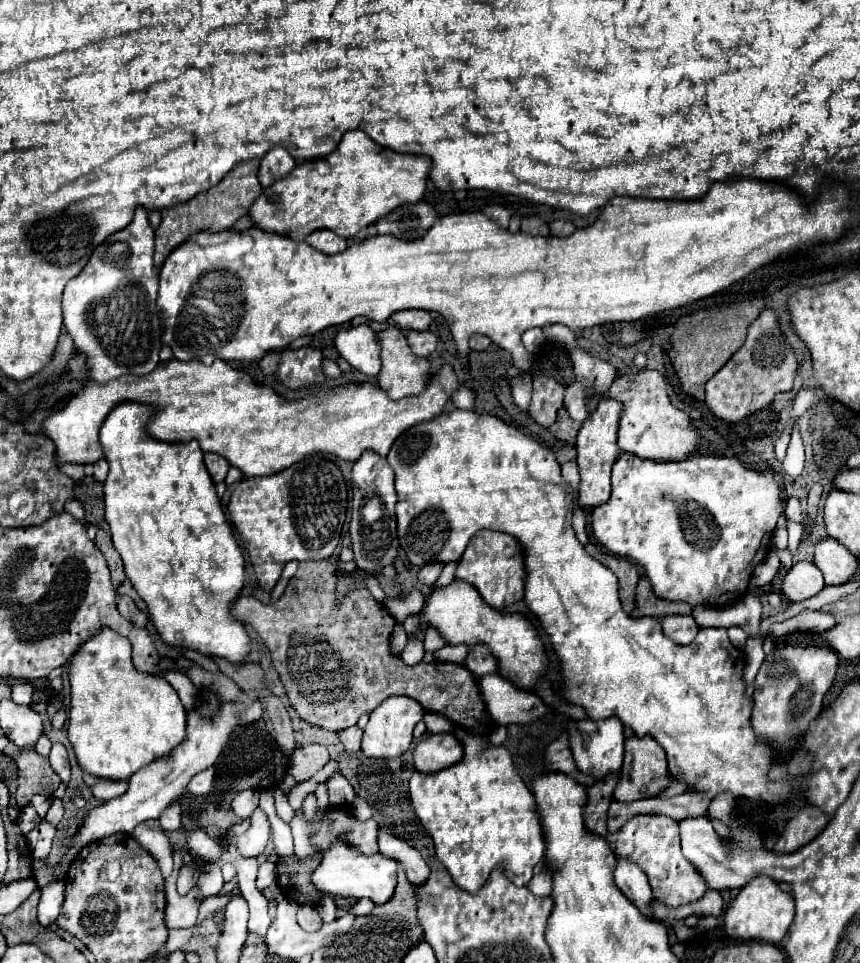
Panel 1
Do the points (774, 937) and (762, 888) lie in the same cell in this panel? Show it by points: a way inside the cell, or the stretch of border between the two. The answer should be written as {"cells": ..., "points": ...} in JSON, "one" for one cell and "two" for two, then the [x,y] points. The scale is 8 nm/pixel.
{"cells":"one","points":[[774,929]]}

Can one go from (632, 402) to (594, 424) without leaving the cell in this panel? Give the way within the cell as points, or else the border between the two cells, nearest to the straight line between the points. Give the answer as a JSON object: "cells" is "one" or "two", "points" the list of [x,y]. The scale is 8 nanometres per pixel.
{"cells":"two","points":[[590,414],[597,410],[597,405],[602,398],[614,400],[614,402],[618,402],[622,406],[620,416],[618,416],[618,446],[622,454]]}

